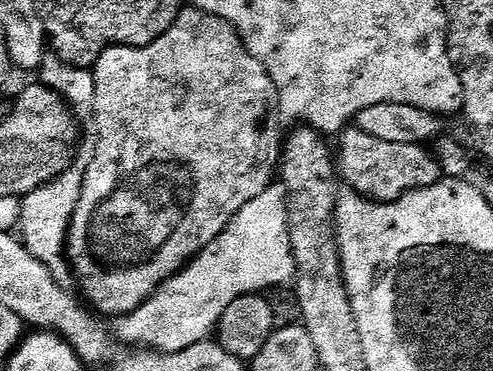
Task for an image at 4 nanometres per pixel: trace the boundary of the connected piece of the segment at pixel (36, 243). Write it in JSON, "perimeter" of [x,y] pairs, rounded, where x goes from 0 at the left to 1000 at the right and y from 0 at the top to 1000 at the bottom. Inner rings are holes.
{"perimeter":[[[148,439],[146,450],[134,456],[120,480],[53,523],[41,542],[37,625],[49,666],[61,685],[77,693],[132,771],[144,768],[150,755],[150,736],[134,698],[134,660],[138,612],[146,606],[146,580],[162,531],[162,504],[170,499],[170,456],[168,439]]]}

